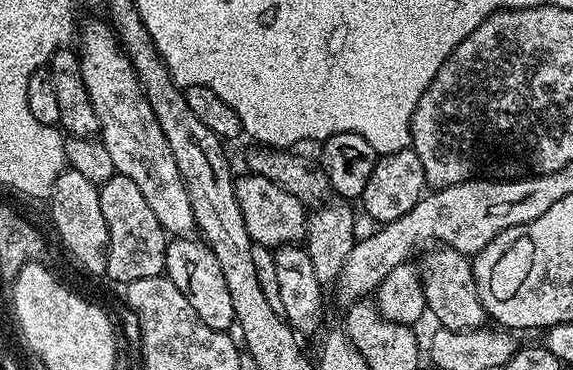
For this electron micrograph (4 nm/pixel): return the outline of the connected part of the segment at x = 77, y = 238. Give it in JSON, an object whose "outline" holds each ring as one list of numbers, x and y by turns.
{"outline":[[66,168,55,179,53,189,47,198,49,213,53,216,53,225,57,228,57,237,65,248,65,253,85,273,101,277,107,267,107,222,103,220,103,210,99,204,99,187,91,183,79,171]]}

